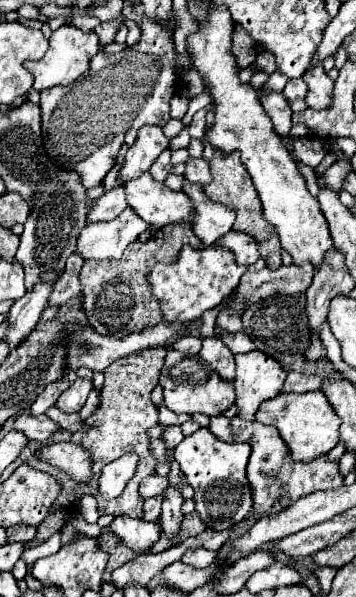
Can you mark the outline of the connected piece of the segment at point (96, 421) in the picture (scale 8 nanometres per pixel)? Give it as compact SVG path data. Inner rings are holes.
M150 348L150 350L142 350L142 354L130 354L126 358L118 358L116 362L112 362L104 370L106 382L104 382L104 388L100 392L100 406L96 408L96 412L88 420L84 420L84 434L82 434L82 428L74 434L62 430L50 438L50 442L64 442L64 440L76 442L76 444L84 446L92 456L92 478L88 484L78 484L66 472L56 468L54 476L60 480L62 492L60 492L58 500L54 502L52 510L56 510L60 506L74 506L76 508L84 494L92 494L98 500L98 512L100 514L114 514L114 516L126 514L132 518L142 516L142 498L138 494L138 484L142 482L142 478L156 472L156 458L150 452L148 430L158 424L158 408L150 402L150 392L156 386L158 370L164 364L164 356L166 356L166 348L158 348L158 350ZM128 452L136 452L140 456L140 464L138 464L134 478L126 484L124 492L118 498L114 498L114 500L98 498L98 478L100 478L102 466L128 454Z

